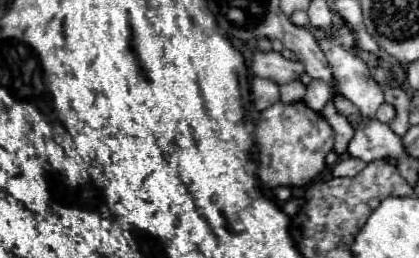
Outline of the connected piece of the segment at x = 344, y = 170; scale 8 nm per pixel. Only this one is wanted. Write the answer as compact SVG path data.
M345 158L333 166L333 176L355 176L359 174L367 164L359 158Z

